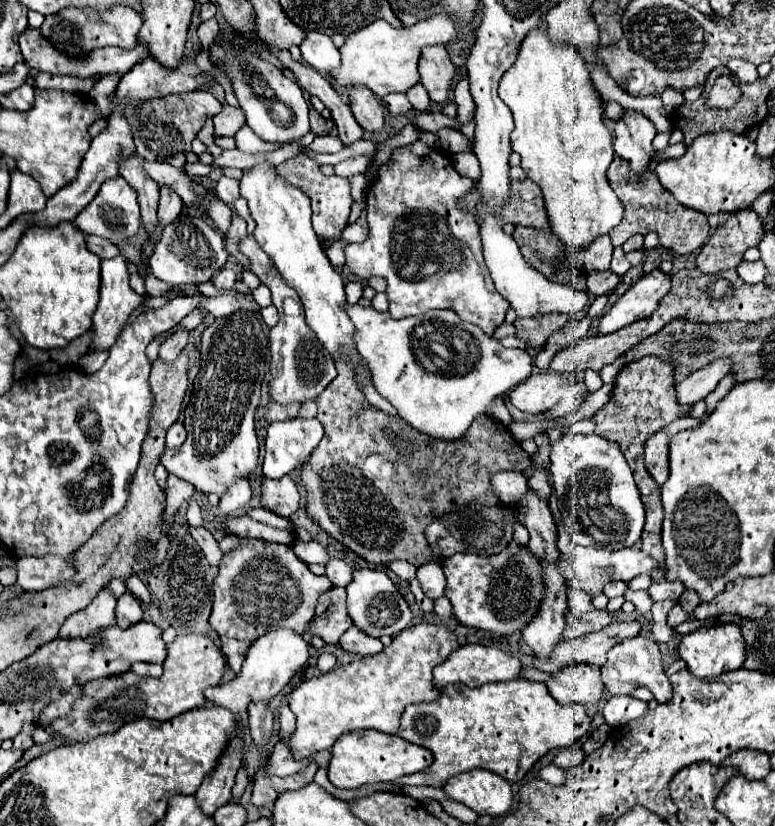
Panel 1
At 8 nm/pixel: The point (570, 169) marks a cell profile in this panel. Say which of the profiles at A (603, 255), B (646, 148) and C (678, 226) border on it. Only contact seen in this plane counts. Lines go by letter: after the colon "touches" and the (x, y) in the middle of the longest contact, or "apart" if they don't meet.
A: touches (589, 245)
B: touches (612, 141)
C: touches (615, 195)

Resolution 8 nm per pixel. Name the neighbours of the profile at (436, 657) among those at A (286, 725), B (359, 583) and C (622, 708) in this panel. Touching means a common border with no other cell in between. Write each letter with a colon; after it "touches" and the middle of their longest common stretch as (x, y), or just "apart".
A: touches (294, 719)
B: touches (400, 631)
C: apart

